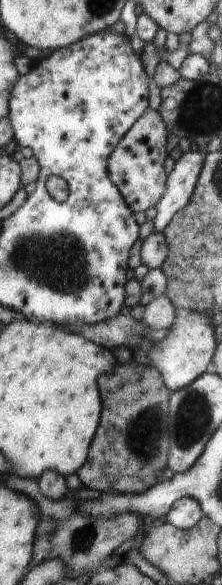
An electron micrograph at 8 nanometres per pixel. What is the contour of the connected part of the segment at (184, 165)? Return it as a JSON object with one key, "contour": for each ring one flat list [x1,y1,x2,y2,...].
{"contour":[[190,147,176,161,173,170,168,174,166,193,155,206,157,213,153,218,153,224,156,232,162,233,175,214,191,201,195,186,198,184,205,154]]}

